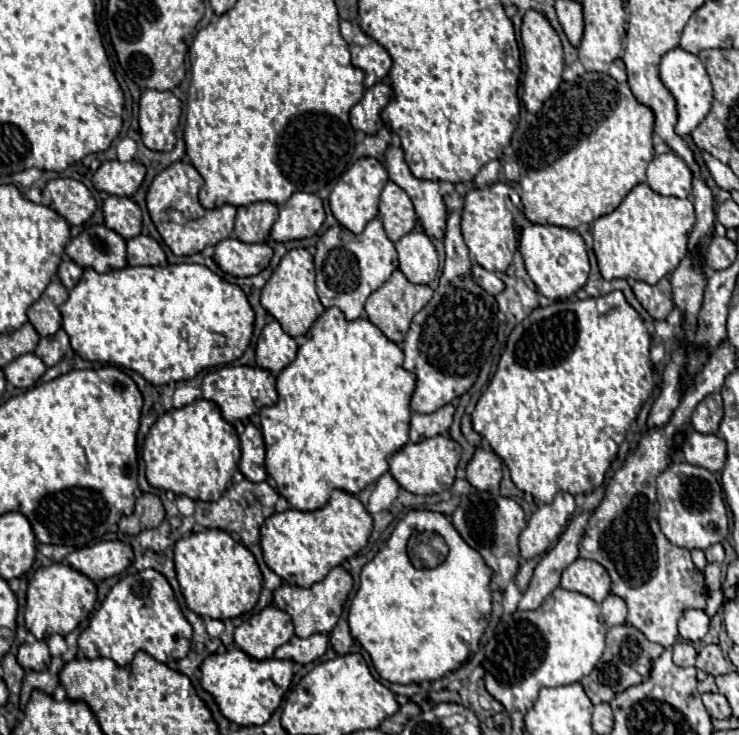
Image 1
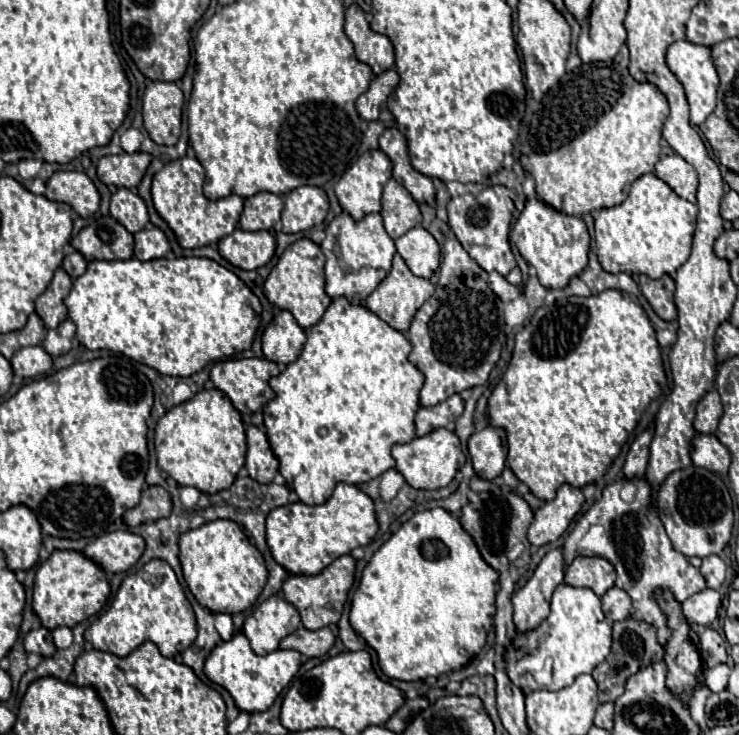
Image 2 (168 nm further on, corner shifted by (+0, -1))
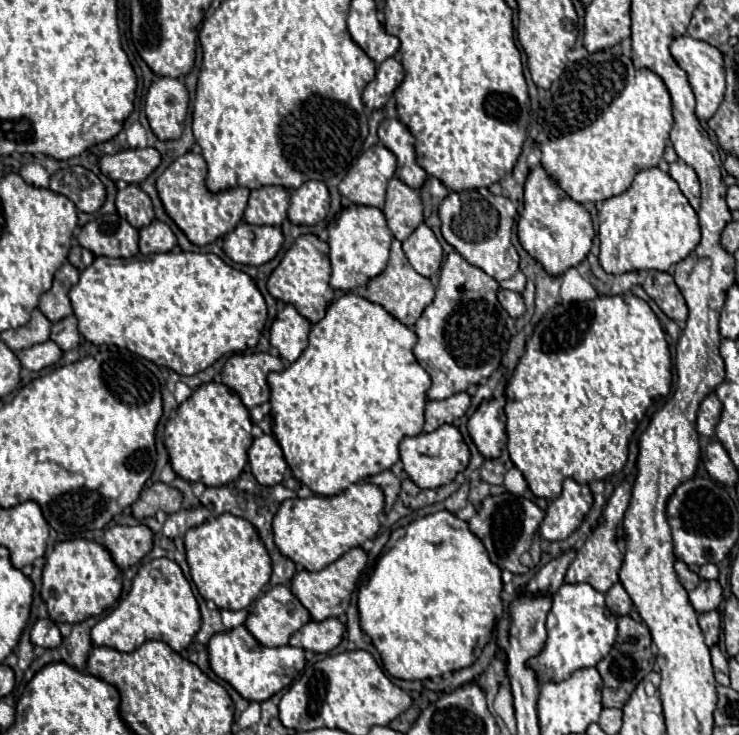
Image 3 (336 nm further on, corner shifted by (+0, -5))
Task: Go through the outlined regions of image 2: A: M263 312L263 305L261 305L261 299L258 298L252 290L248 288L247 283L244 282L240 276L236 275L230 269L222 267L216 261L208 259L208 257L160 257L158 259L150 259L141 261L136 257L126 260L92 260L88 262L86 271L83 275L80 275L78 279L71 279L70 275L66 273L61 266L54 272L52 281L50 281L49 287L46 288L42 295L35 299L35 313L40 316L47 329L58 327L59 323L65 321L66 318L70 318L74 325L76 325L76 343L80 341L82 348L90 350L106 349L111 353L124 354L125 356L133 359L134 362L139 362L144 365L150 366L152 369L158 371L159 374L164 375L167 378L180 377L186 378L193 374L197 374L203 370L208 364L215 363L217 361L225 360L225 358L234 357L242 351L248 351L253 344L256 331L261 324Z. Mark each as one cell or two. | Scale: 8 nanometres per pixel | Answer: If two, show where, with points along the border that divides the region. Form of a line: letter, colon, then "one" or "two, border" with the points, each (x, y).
A: two, border (73, 280), (70, 290), (63, 299), (68, 317)

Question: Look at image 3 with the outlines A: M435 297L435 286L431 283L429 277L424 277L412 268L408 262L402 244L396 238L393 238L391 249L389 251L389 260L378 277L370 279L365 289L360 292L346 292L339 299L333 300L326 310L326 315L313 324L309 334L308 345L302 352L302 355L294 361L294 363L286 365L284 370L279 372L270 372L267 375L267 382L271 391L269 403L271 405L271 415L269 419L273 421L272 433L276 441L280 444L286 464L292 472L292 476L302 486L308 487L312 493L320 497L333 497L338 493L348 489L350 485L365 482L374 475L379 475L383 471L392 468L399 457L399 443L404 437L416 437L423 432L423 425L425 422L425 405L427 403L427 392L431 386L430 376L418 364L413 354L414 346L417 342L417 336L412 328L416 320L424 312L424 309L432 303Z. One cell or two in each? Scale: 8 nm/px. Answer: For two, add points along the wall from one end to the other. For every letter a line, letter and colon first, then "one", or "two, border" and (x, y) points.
A: two, border (361, 292), (363, 296), (379, 304), (389, 314), (411, 329)

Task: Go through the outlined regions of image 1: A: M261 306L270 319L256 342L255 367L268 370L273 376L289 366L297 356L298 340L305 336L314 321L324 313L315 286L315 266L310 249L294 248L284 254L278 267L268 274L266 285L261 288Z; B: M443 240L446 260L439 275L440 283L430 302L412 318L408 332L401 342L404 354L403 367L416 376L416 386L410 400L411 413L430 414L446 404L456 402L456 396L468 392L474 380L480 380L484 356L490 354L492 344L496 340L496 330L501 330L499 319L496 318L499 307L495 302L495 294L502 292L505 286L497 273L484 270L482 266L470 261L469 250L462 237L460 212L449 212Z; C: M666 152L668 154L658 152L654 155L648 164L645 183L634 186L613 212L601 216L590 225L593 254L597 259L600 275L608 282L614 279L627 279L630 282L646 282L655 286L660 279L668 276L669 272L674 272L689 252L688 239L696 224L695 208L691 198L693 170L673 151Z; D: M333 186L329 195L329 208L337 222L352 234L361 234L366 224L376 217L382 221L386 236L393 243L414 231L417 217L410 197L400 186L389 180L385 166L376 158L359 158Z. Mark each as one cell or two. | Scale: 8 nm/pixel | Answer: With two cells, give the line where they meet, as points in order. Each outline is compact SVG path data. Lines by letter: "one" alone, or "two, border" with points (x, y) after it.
A: two, border (270, 318), (274, 318), (289, 335), (297, 340)
B: two, border (473, 263), (470, 266), (471, 278), (494, 295)
C: two, border (644, 183), (662, 195), (690, 198)
D: two, border (388, 179), (379, 194), (379, 216)

